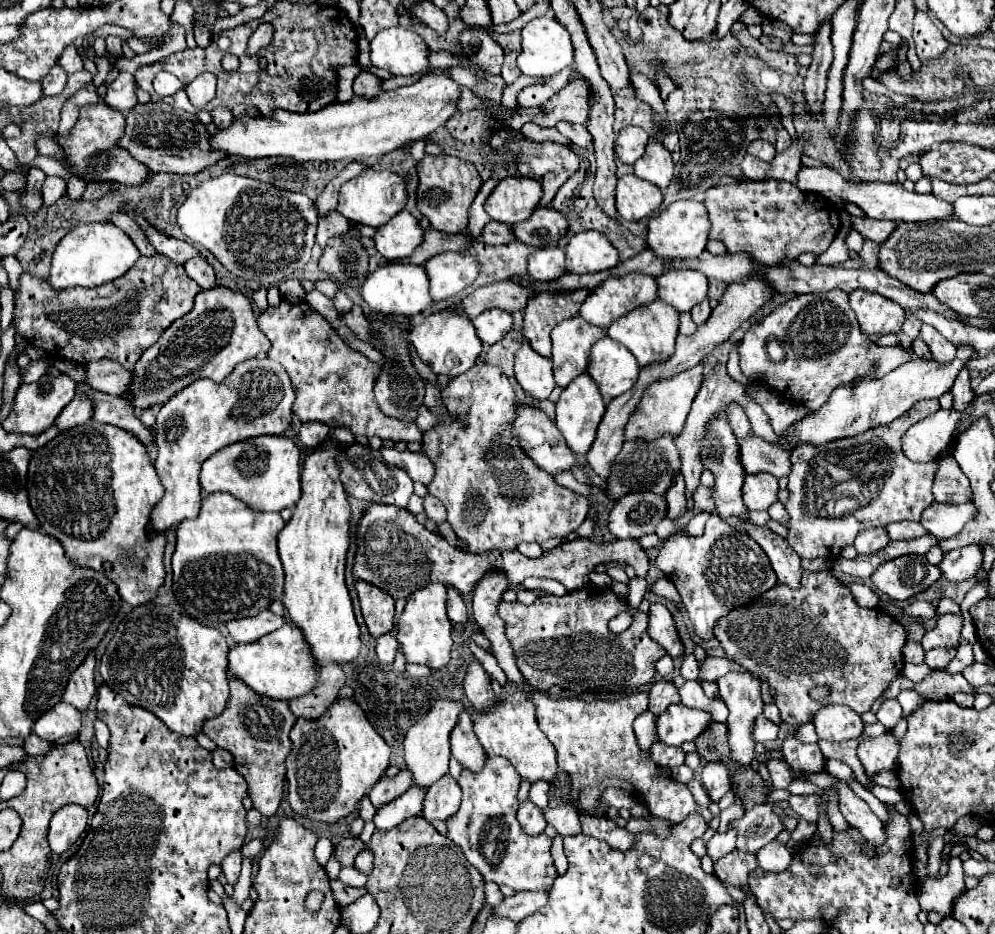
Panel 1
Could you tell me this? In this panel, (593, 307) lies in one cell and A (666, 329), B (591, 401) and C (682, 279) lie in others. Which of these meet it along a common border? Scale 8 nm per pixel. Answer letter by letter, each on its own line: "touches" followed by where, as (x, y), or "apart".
A: touches (630, 311)
B: apart
C: touches (656, 287)

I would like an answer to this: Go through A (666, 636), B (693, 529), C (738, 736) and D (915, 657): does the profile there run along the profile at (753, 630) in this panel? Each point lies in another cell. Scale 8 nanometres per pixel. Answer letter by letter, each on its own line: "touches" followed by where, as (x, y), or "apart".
A: apart
B: apart
C: touches (753, 674)
D: touches (902, 652)

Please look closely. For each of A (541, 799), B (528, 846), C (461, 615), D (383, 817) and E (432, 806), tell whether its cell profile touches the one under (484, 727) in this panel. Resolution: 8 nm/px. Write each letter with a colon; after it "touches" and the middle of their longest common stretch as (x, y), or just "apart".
A: touches (541, 779)
B: touches (510, 764)
C: apart
D: apart
E: apart

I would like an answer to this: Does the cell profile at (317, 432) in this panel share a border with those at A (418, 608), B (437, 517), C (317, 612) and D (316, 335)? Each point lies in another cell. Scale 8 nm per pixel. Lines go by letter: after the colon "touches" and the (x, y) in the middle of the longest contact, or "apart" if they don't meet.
A: apart
B: apart
C: touches (319, 444)
D: touches (319, 421)

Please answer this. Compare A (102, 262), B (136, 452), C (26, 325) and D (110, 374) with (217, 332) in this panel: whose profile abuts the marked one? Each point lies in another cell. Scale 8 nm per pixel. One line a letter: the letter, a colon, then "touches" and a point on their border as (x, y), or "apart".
A: apart
B: apart
C: touches (167, 327)
D: touches (129, 385)

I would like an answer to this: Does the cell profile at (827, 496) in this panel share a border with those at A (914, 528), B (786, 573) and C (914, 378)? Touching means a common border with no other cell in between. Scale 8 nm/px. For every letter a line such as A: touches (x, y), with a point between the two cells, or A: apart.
A: touches (902, 521)
B: touches (793, 549)
C: touches (868, 429)

